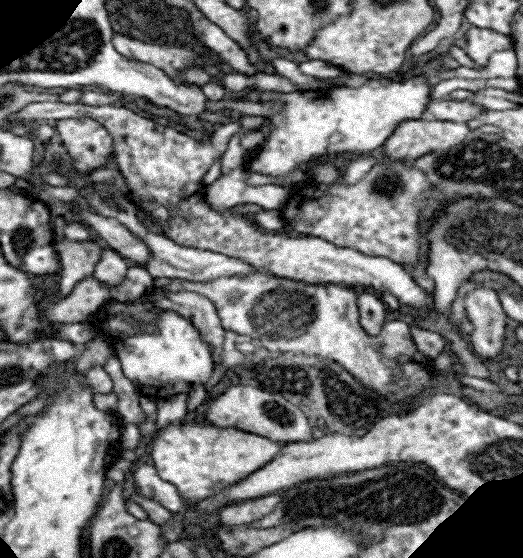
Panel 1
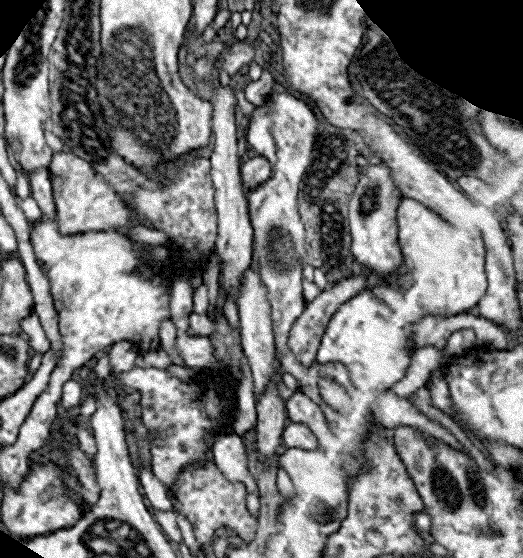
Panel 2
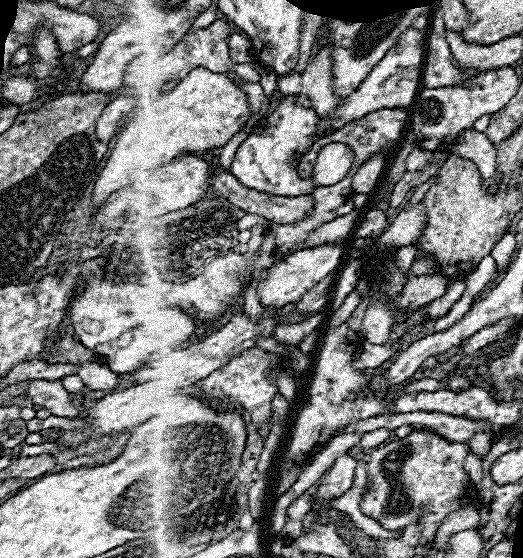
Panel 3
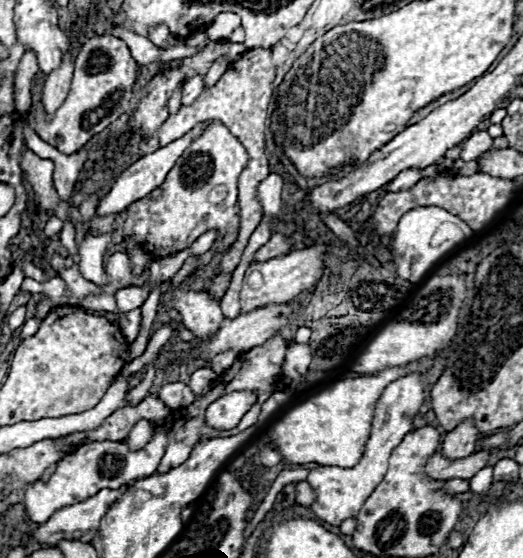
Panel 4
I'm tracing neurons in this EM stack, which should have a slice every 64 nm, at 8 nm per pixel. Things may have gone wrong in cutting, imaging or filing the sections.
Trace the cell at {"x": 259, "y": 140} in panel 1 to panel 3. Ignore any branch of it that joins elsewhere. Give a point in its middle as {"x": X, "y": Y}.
{"x": 371, "y": 355}

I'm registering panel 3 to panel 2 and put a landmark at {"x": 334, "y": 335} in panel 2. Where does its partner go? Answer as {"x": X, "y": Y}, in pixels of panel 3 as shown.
{"x": 281, "y": 188}

